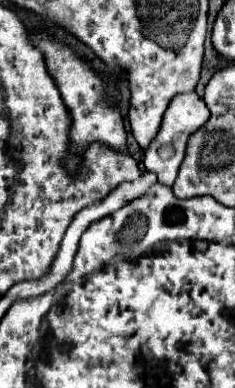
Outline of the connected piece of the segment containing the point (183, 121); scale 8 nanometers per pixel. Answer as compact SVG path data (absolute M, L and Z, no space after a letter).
M179 93L171 99L165 115L163 115L163 121L161 121L161 127L159 127L159 133L155 135L155 139L149 143L147 151L145 151L145 157L143 157L143 163L145 163L145 169L147 171L155 171L157 177L159 177L159 183L163 185L173 185L175 177L177 177L177 171L179 171L179 165L183 161L183 155L185 155L185 143L189 139L189 135L199 129L205 119L209 117L209 109L205 105L205 101L195 93Z

